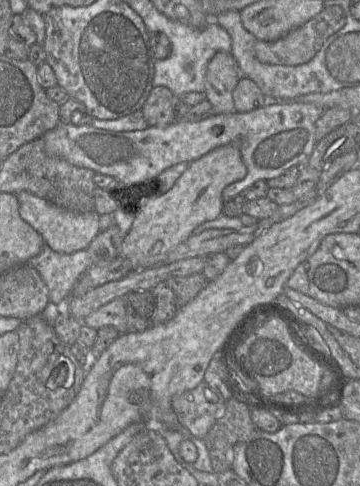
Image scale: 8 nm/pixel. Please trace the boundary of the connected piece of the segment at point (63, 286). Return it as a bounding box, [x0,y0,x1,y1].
[26,244,92,306]

